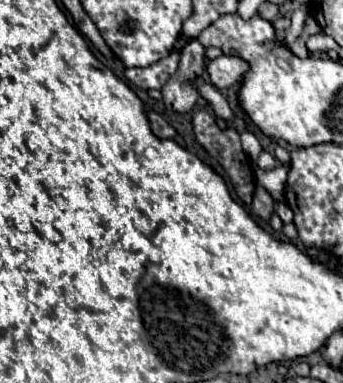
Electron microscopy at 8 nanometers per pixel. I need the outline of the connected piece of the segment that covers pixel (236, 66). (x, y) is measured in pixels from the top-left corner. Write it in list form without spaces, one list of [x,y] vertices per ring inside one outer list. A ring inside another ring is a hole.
[[[219,56],[211,62],[207,62],[205,70],[209,74],[209,80],[215,88],[223,90],[241,80],[241,76],[247,72],[247,62],[243,62],[237,56]]]

